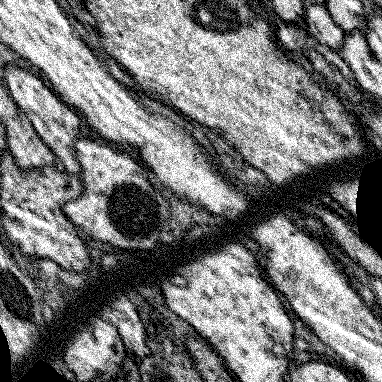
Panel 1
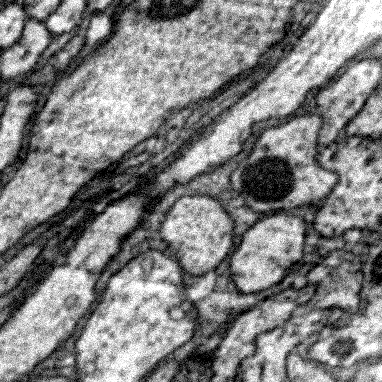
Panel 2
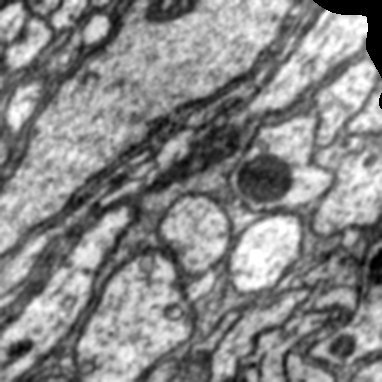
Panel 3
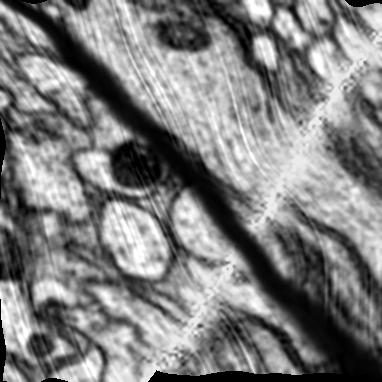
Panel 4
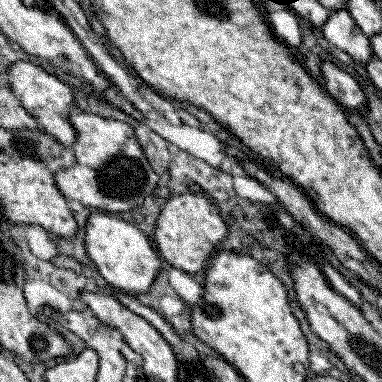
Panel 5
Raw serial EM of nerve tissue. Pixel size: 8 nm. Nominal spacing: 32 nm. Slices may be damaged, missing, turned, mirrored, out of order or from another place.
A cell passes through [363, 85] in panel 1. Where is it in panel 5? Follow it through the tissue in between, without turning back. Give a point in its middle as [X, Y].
[339, 31]

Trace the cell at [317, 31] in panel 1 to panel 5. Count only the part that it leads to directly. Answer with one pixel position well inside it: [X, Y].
[309, 8]

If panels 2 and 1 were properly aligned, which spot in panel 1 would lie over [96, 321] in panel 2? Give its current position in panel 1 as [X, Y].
[269, 298]

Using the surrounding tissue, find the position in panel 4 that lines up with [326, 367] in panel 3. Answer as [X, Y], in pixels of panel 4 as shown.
[57, 368]

